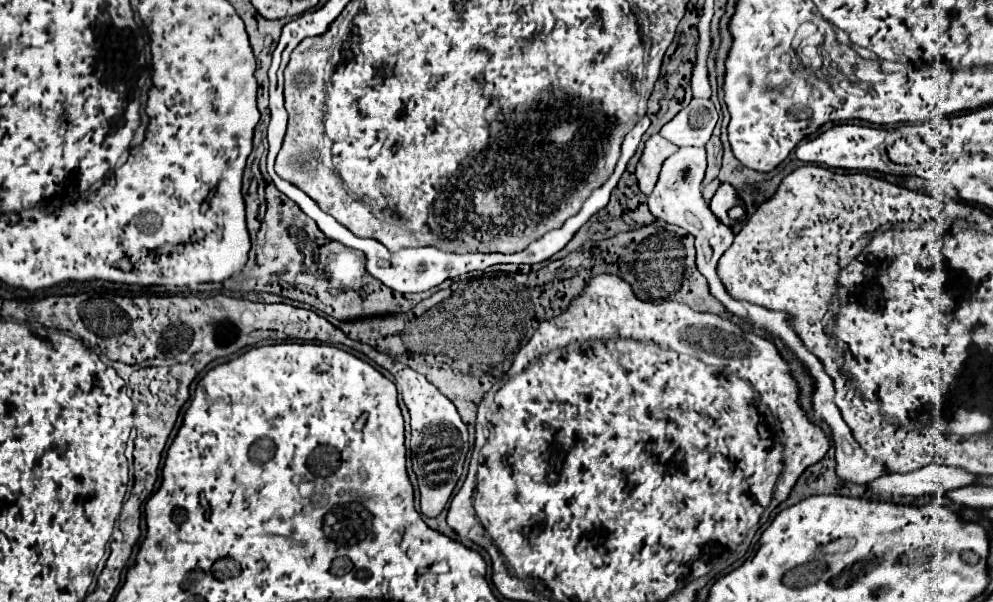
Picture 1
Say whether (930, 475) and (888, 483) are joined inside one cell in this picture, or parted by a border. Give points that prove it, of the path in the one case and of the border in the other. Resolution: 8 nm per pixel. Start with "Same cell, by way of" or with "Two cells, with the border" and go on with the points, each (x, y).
Same cell, by way of (909, 481)

